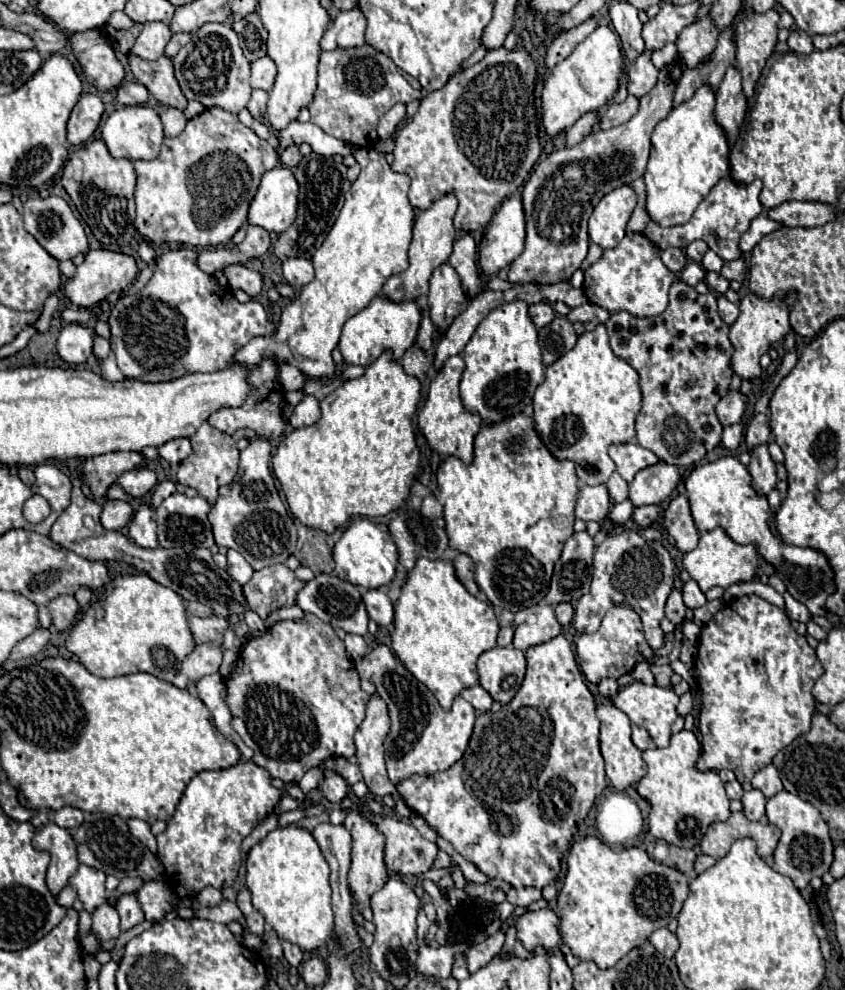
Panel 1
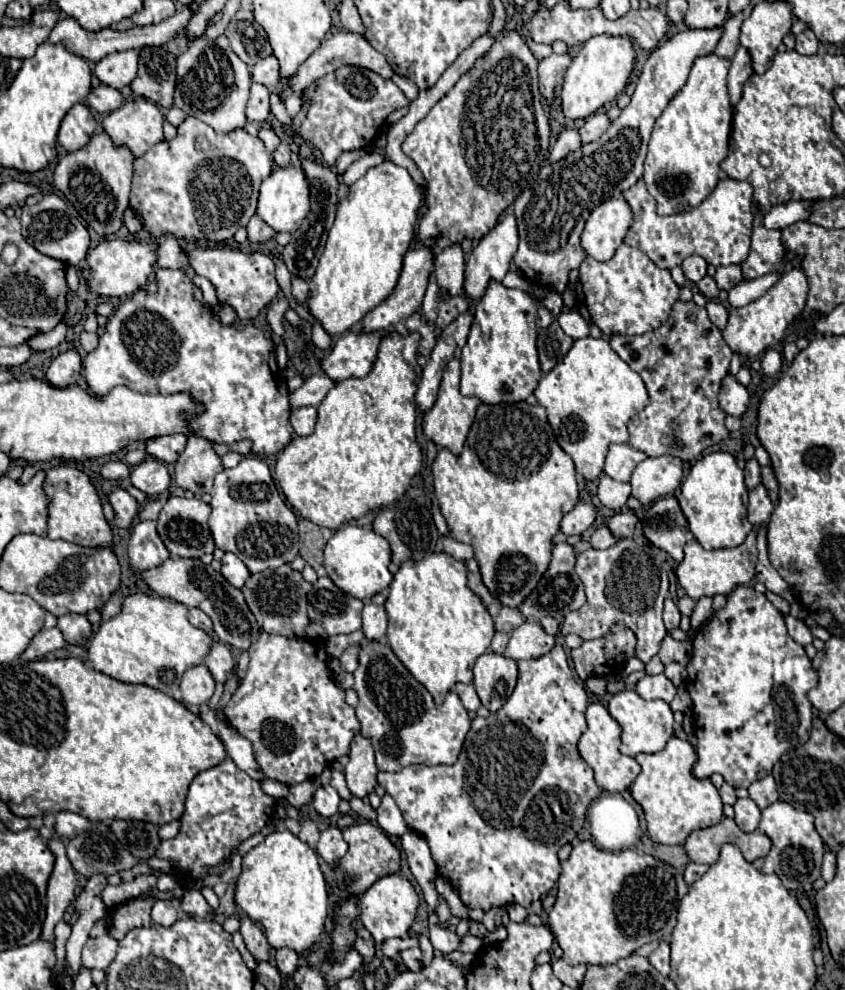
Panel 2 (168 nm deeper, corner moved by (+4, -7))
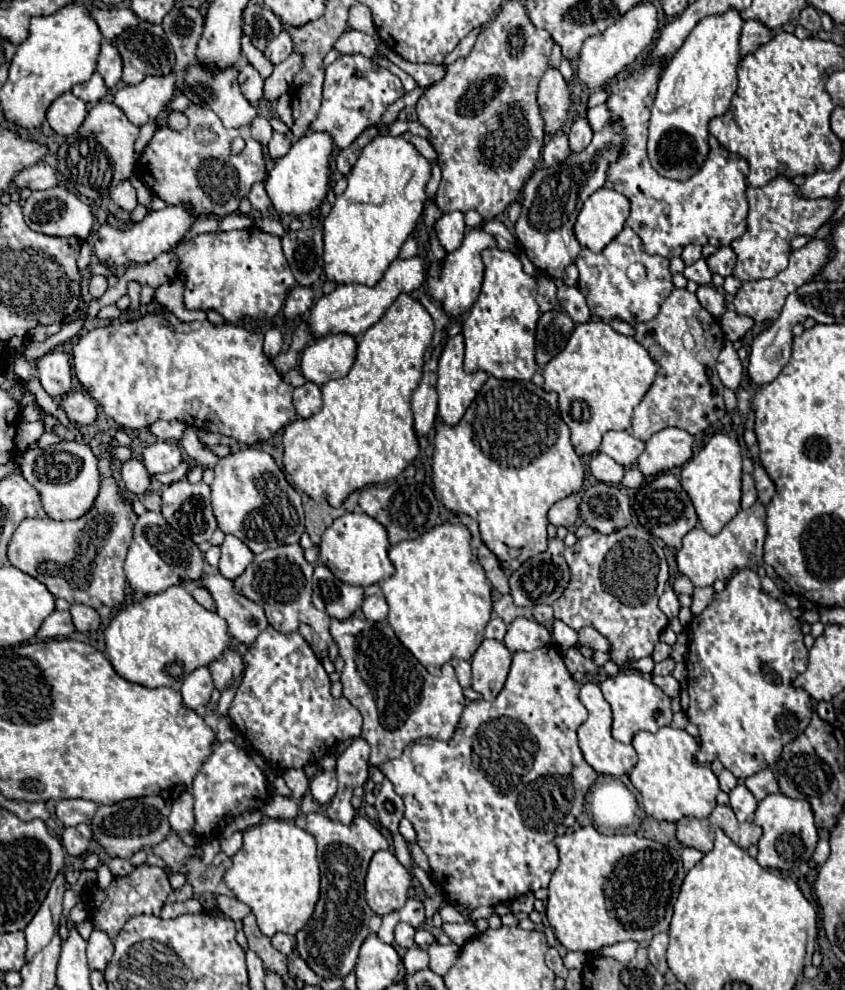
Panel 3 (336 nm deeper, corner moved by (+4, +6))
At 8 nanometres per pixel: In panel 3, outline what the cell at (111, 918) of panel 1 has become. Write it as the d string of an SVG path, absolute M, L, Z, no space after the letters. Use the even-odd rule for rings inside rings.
M93 929L89 941L87 941L87 959L89 959L89 967L91 969L99 969L105 971L107 961L113 955L113 941L107 933Z

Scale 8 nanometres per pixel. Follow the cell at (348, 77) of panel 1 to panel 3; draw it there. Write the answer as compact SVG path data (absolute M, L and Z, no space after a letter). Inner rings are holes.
M343 55L325 69L323 103L311 131L331 133L337 149L347 149L367 127L377 125L385 107L405 95L405 89L391 71L363 55Z

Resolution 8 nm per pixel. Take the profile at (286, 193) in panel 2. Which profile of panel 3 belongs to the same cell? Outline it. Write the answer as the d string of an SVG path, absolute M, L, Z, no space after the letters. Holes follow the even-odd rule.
M307 133L299 141L295 141L285 157L275 161L273 169L267 173L265 189L277 213L285 215L307 215L317 211L321 201L327 195L329 181L329 161L335 145L327 133Z

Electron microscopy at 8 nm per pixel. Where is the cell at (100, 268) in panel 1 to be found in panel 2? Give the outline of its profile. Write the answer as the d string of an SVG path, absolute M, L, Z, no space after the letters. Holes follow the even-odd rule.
M103 240L99 246L95 246L93 250L89 250L87 254L87 266L91 272L95 272L95 278L89 280L89 288L95 294L101 296L129 296L133 292L137 292L139 288L143 288L147 284L147 280L153 274L153 264L157 262L157 242L129 242L129 240Z

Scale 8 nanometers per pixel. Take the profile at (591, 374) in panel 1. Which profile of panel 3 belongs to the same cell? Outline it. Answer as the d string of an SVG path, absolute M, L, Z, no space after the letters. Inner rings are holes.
M589 321L589 323L575 327L565 349L543 367L543 379L545 379L543 389L555 391L559 395L559 411L571 431L571 443L577 453L581 455L597 453L601 447L603 435L607 431L631 429L631 413L641 403L647 389L651 387L657 375L657 369L659 369L657 363L649 357L649 353L633 337L617 333L615 329L611 329L609 323Z

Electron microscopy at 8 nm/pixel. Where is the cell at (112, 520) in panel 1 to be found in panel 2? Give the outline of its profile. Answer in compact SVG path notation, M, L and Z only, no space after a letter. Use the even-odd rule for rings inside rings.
M117 488L109 494L109 502L115 510L115 524L119 528L129 528L135 514L139 512L139 504L137 500L125 490L125 488Z

